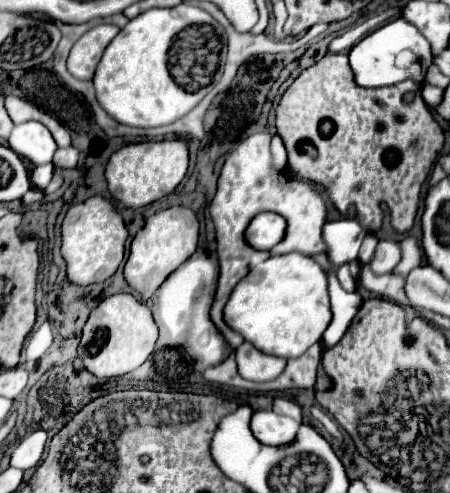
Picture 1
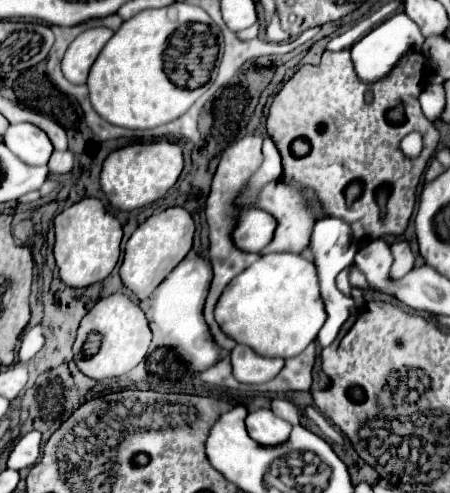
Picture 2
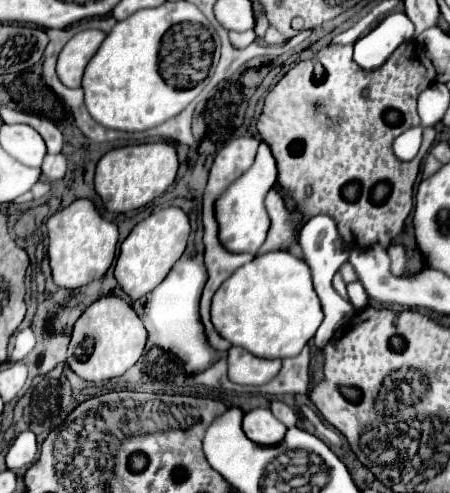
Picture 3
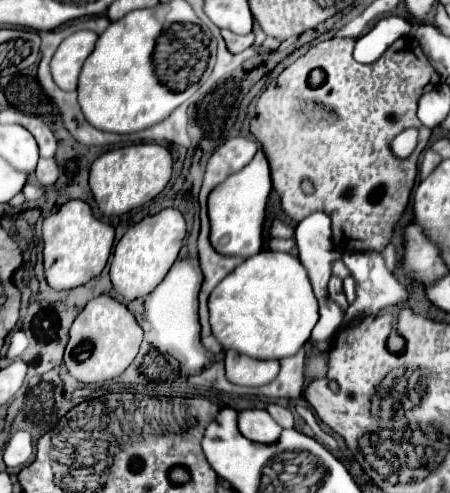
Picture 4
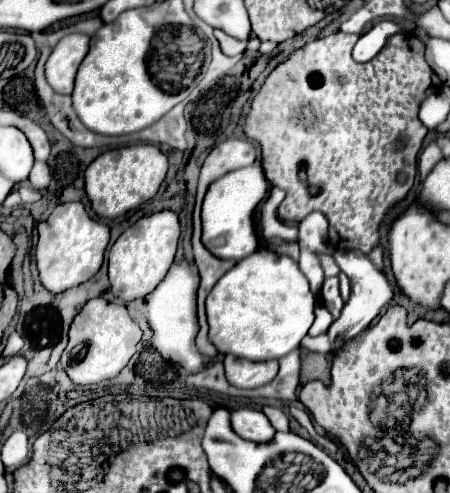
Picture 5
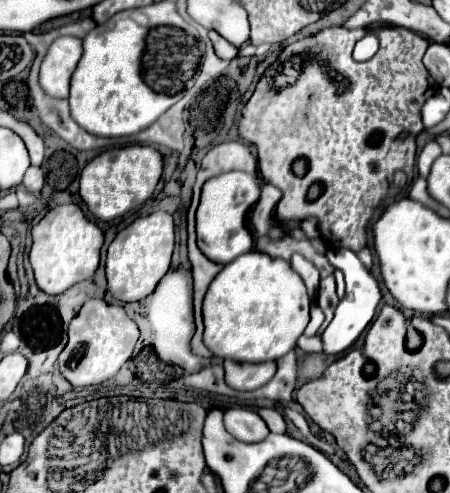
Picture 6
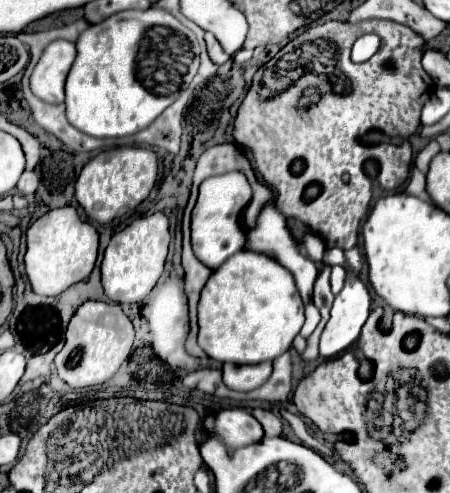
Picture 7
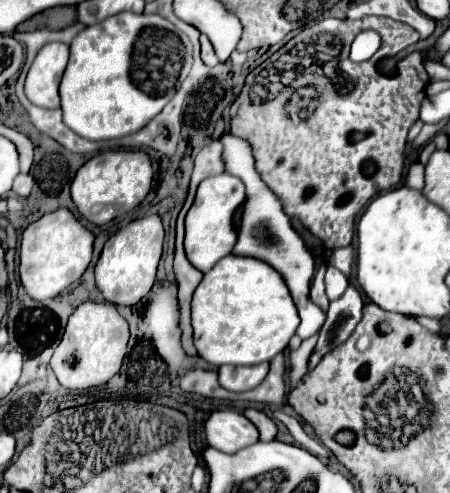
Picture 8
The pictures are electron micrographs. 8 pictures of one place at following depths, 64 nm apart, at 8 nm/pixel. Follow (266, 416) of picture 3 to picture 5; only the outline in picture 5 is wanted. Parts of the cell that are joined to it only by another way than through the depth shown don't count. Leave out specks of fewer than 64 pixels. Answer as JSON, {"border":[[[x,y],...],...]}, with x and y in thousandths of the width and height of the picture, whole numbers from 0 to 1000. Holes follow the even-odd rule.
{"border":[[[560,828],[516,832],[511,860],[533,888],[556,897],[596,897],[609,884],[609,868],[578,832],[560,832]]]}

